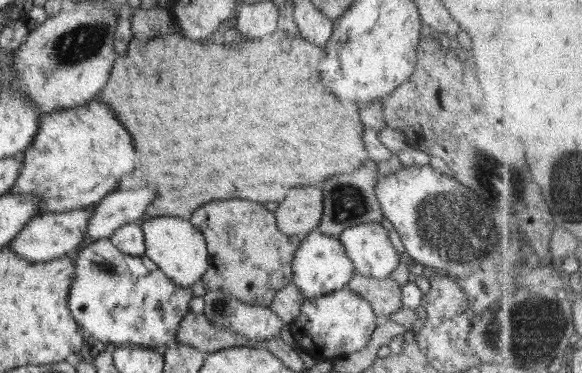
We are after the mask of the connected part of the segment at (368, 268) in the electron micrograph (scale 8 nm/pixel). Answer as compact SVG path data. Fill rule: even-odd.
M364 223L344 229L337 237L357 274L386 278L399 266L399 256L388 231L379 223Z

